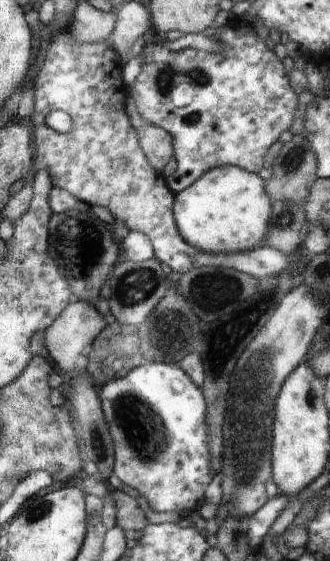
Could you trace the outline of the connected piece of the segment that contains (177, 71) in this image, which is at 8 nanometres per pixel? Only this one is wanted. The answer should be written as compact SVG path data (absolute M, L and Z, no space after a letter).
M228 26L224 29L219 29L215 35L226 44L226 49L221 50L219 54L211 54L211 52L203 52L203 50L193 50L191 48L183 48L183 50L170 50L167 46L155 42L147 42L143 47L143 70L139 72L137 80L133 80L130 85L132 99L135 98L135 106L137 112L142 115L147 122L155 126L162 127L163 130L168 131L173 136L174 155L177 160L177 170L173 177L168 179L167 186L176 194L181 193L188 186L194 184L198 178L203 174L209 173L214 168L220 166L236 166L242 167L243 170L248 170L253 173L259 173L261 166L263 166L263 156L267 154L267 150L279 140L279 136L289 130L289 126L293 124L295 118L295 110L297 110L297 92L294 91L293 84L289 84L287 72L283 68L283 62L263 44L263 40L259 38L259 32L252 30L249 27L247 31L240 28L240 26Z

